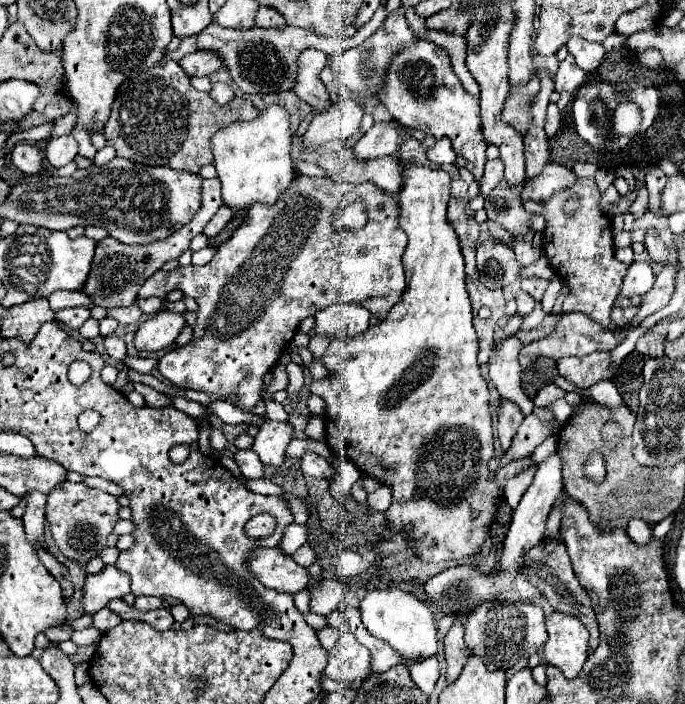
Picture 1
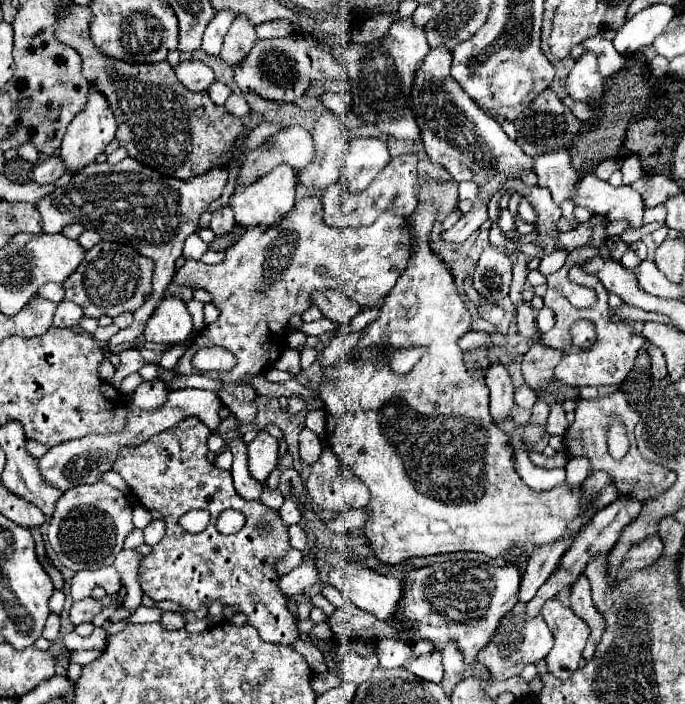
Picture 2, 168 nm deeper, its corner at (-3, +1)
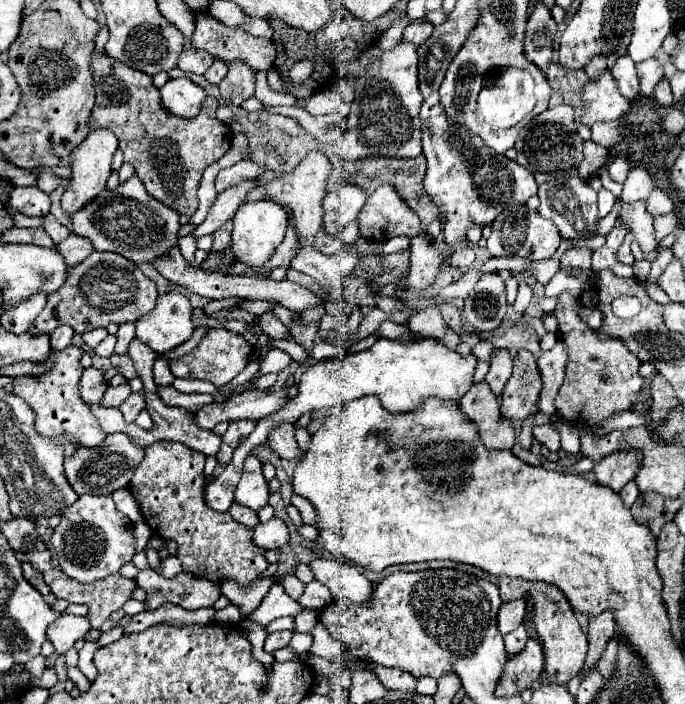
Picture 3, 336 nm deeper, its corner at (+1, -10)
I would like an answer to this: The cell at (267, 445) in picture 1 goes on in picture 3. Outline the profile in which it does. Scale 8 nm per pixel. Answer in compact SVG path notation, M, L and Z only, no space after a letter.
M253 453L245 459L243 475L241 475L241 481L235 491L235 501L245 507L251 507L255 511L261 509L263 505L267 505L267 501L269 501L269 483L263 475L263 463Z

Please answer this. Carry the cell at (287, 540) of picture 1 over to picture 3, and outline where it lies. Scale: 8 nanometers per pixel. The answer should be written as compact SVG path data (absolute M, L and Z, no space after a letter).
M313 627L311 635L313 635L313 639L315 639L315 643L313 643L313 647L311 647L311 653L313 653L313 655L325 657L325 659L333 659L333 657L337 657L339 653L345 651L345 647L343 647L341 643L337 643L337 641L333 641L333 639L329 637L329 633L327 633L325 627Z

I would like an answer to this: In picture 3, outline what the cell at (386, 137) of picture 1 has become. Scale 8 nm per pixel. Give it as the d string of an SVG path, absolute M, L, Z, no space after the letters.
M341 183L331 189L323 199L323 227L329 235L337 237L339 229L357 219L367 201L367 191L355 183Z

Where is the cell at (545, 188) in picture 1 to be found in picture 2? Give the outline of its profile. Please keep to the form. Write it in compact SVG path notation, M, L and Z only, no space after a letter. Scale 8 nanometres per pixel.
M587 174L579 180L579 192L573 204L591 208L595 214L609 220L627 220L635 230L643 226L643 200L639 192L631 186L613 188L595 174Z

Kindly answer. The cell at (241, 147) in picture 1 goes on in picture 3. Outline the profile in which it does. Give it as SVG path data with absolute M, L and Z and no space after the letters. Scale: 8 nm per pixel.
M261 199L261 201L251 201L245 203L233 217L233 243L231 249L235 253L235 257L247 265L251 265L253 271L259 271L261 265L273 255L273 251L279 247L279 243L285 237L285 229L287 229L287 221L289 215L285 213L285 209L269 199Z

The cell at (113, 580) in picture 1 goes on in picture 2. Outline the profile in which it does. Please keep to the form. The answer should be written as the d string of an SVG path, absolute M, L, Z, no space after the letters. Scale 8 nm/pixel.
M107 596L103 600L93 600L93 598L85 598L85 600L79 600L71 606L71 614L69 614L69 620L73 626L81 624L81 622L91 622L95 614L99 614L113 598Z

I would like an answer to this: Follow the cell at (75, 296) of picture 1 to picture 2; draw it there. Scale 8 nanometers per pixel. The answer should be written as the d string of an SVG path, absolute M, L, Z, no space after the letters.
M43 284L37 292L35 292L37 298L45 298L45 300L51 300L51 302L61 302L63 300L63 286L61 284Z

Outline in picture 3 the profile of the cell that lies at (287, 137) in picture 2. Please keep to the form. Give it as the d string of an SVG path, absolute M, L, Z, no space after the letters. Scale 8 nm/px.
M245 179L245 183L239 183L239 187L229 187L223 193L217 193L215 205L211 207L207 219L201 225L197 225L197 229L193 231L193 237L215 233L225 221L233 219L233 215L237 213L237 209L245 203L249 191L253 191L259 185L259 181L261 179L255 179L255 181Z

